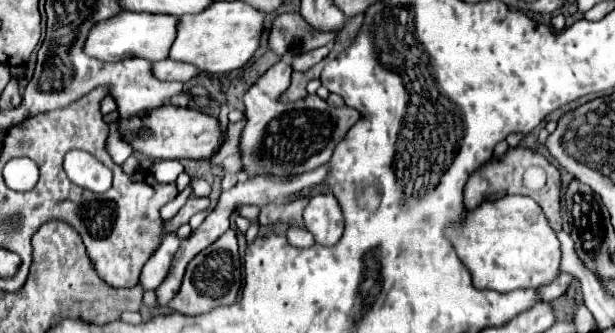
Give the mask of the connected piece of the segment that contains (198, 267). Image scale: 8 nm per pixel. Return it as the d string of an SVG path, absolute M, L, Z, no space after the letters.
M229 228L221 238L217 238L211 246L207 246L189 262L181 288L175 294L175 298L169 302L169 308L187 316L199 316L217 306L233 304L239 294L239 288L241 288L241 262L239 262L235 230Z

